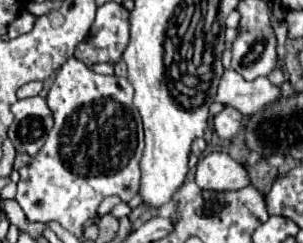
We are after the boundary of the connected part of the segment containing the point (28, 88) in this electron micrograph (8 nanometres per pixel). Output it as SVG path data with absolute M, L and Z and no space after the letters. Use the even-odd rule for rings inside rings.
M31 81L31 83L25 83L19 91L17 91L17 97L23 99L23 97L33 97L33 95L39 95L43 89L43 83L41 81Z

